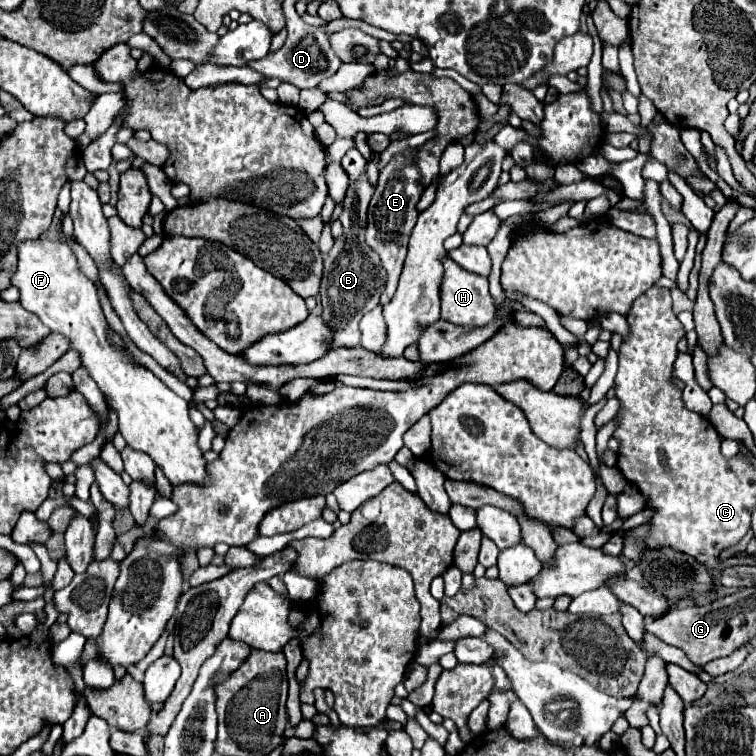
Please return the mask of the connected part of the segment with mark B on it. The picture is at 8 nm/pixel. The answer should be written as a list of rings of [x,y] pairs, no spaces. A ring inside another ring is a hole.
[[[357,148],[349,150],[343,160],[341,168],[349,176],[349,186],[343,200],[343,212],[339,222],[343,224],[341,238],[335,238],[331,252],[325,258],[323,278],[321,278],[321,304],[323,304],[323,318],[333,330],[333,348],[339,346],[359,346],[359,320],[363,314],[373,310],[379,304],[379,296],[385,290],[385,270],[373,250],[369,250],[365,242],[365,226],[367,226],[367,206],[373,196],[373,186],[367,178],[367,160],[361,156]]]

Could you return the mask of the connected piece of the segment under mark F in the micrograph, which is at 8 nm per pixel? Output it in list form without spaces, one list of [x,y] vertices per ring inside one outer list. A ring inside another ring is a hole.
[[[37,238],[21,242],[17,256],[17,270],[11,276],[11,284],[19,288],[21,306],[33,312],[51,332],[69,338],[71,348],[81,352],[83,366],[119,416],[119,432],[127,446],[149,454],[171,486],[203,484],[207,478],[207,460],[197,446],[199,430],[189,418],[187,402],[145,366],[139,366],[125,352],[109,344],[107,320],[99,306],[97,288],[81,274],[73,250],[63,242]]]

